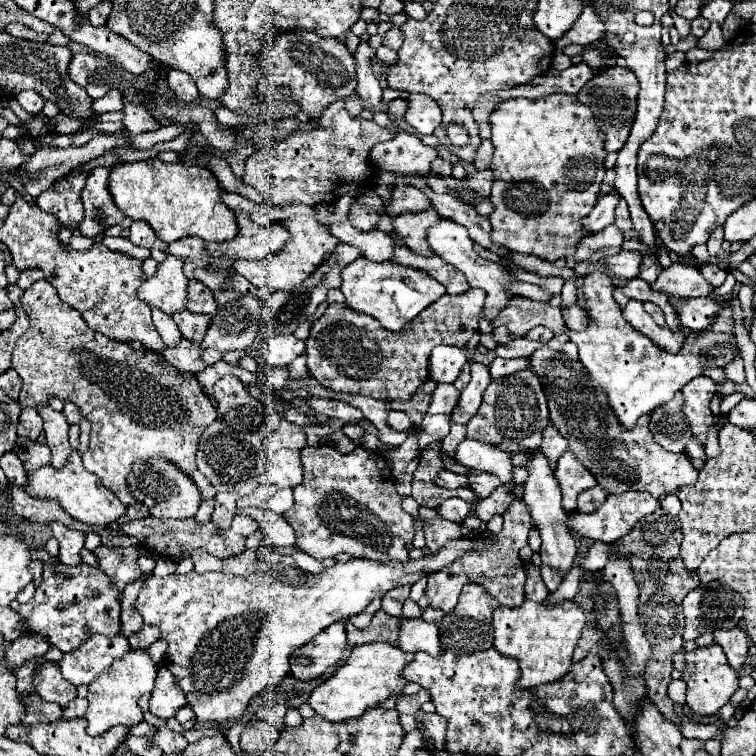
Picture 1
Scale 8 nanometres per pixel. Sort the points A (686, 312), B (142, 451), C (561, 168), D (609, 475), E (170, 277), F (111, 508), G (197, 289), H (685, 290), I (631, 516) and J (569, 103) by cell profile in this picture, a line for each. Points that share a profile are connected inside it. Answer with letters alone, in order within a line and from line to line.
A
B
C J
D
E
F
G
H
I

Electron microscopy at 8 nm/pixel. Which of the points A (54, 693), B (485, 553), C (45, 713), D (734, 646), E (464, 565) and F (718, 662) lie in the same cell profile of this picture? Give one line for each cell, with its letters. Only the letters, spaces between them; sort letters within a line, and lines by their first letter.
A
B E
C
D
F

